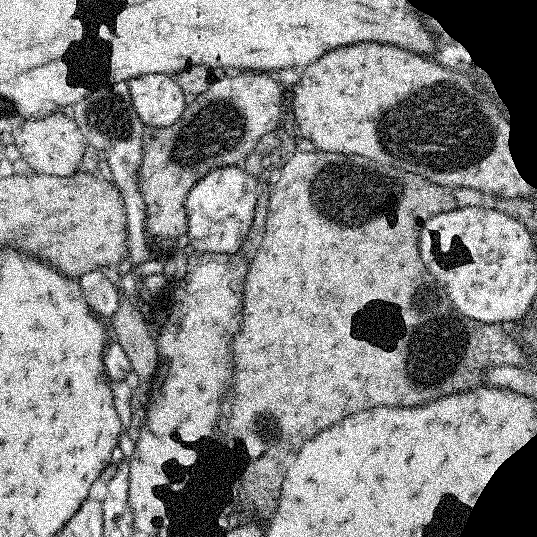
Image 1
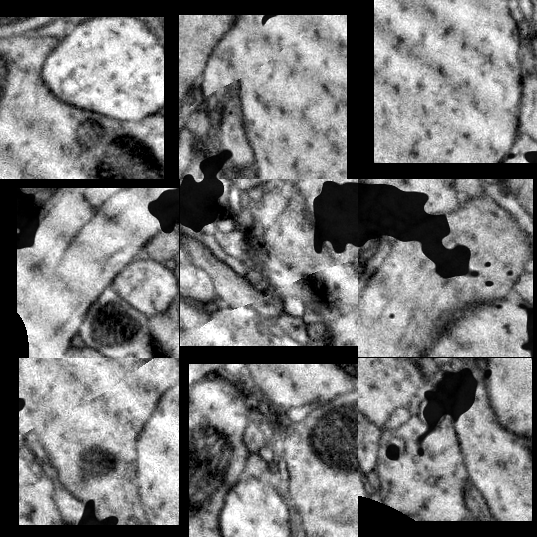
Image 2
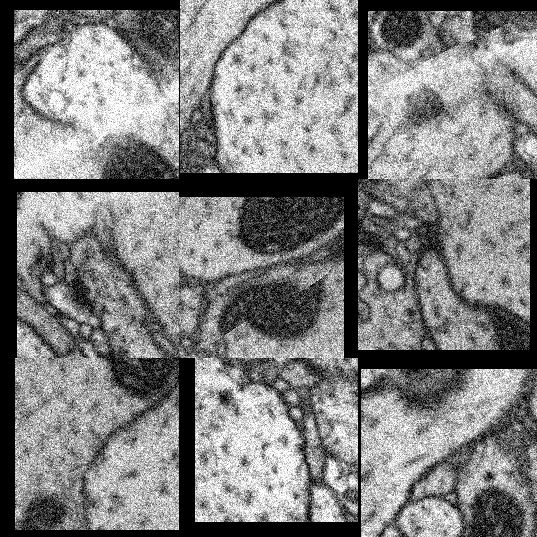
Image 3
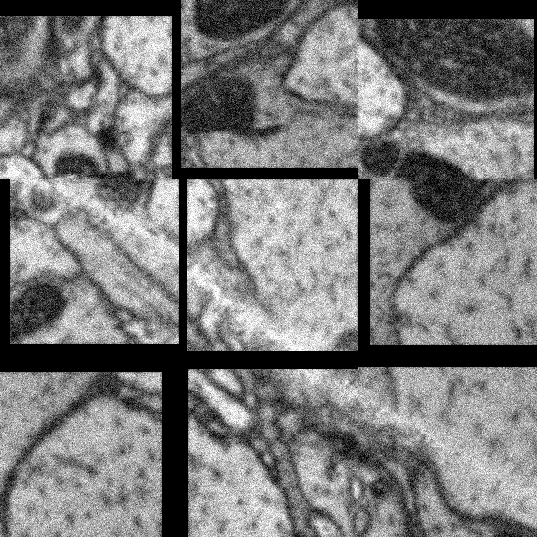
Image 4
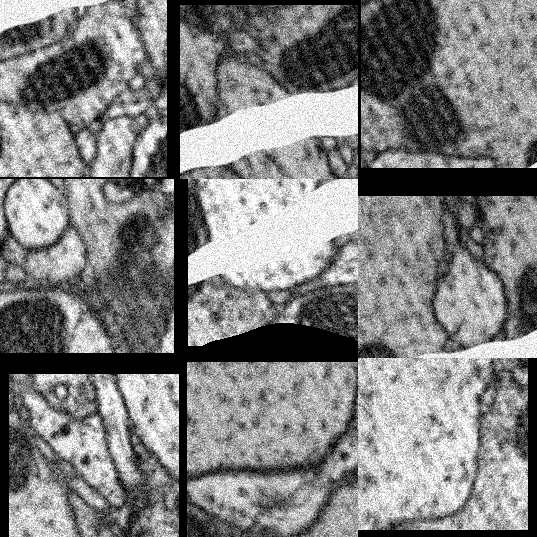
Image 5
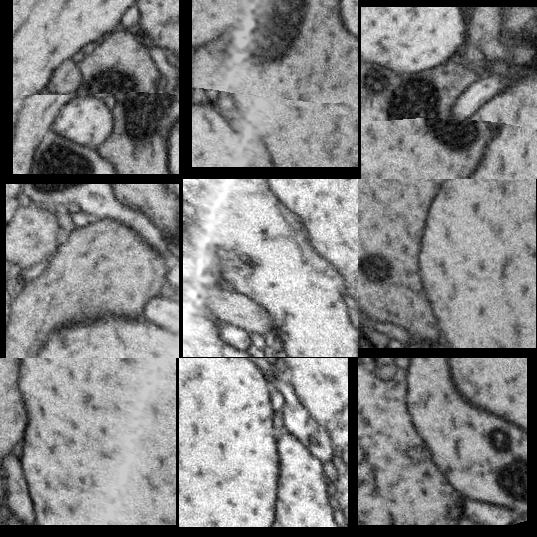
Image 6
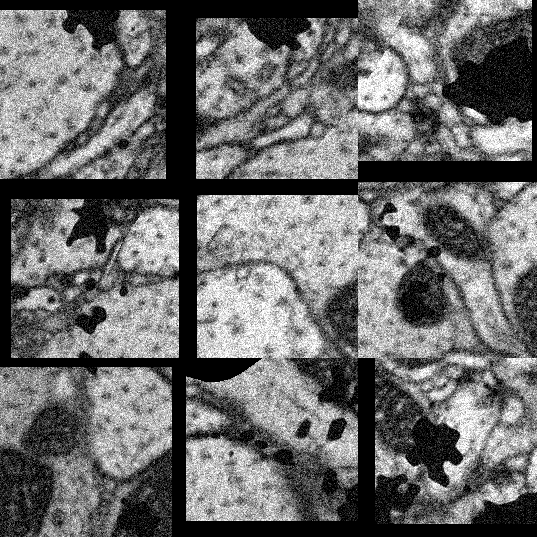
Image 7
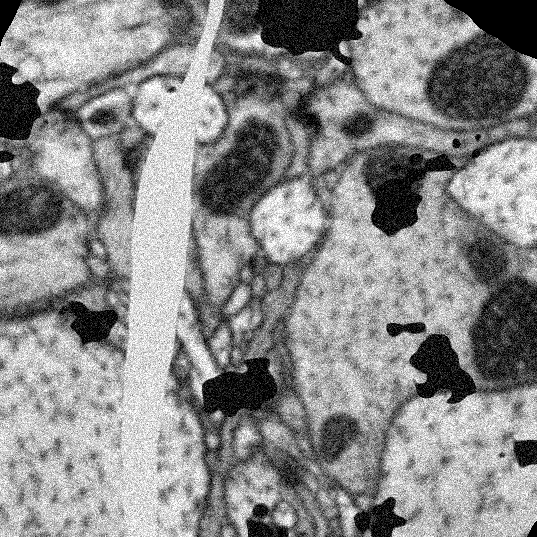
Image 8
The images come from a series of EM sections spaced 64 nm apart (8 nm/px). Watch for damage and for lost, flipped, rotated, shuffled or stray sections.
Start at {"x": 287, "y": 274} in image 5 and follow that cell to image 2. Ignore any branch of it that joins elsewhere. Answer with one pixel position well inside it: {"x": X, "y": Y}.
{"x": 115, "y": 65}

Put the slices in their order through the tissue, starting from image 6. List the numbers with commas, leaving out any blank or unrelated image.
6, 1, 2, 3, 4, 8, 7, 5

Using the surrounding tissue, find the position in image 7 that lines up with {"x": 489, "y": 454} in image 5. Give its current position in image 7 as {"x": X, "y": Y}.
{"x": 219, "y": 256}

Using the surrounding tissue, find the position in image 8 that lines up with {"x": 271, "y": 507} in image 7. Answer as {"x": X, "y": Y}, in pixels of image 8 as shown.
{"x": 37, "y": 359}

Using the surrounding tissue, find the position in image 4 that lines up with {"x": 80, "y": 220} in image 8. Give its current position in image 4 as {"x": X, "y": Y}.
{"x": 82, "y": 294}

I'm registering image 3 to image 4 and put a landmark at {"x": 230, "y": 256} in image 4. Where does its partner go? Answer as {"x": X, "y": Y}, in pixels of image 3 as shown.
{"x": 110, "y": 261}

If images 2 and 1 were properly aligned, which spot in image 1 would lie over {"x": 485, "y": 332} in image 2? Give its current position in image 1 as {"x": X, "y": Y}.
{"x": 28, "y": 298}

